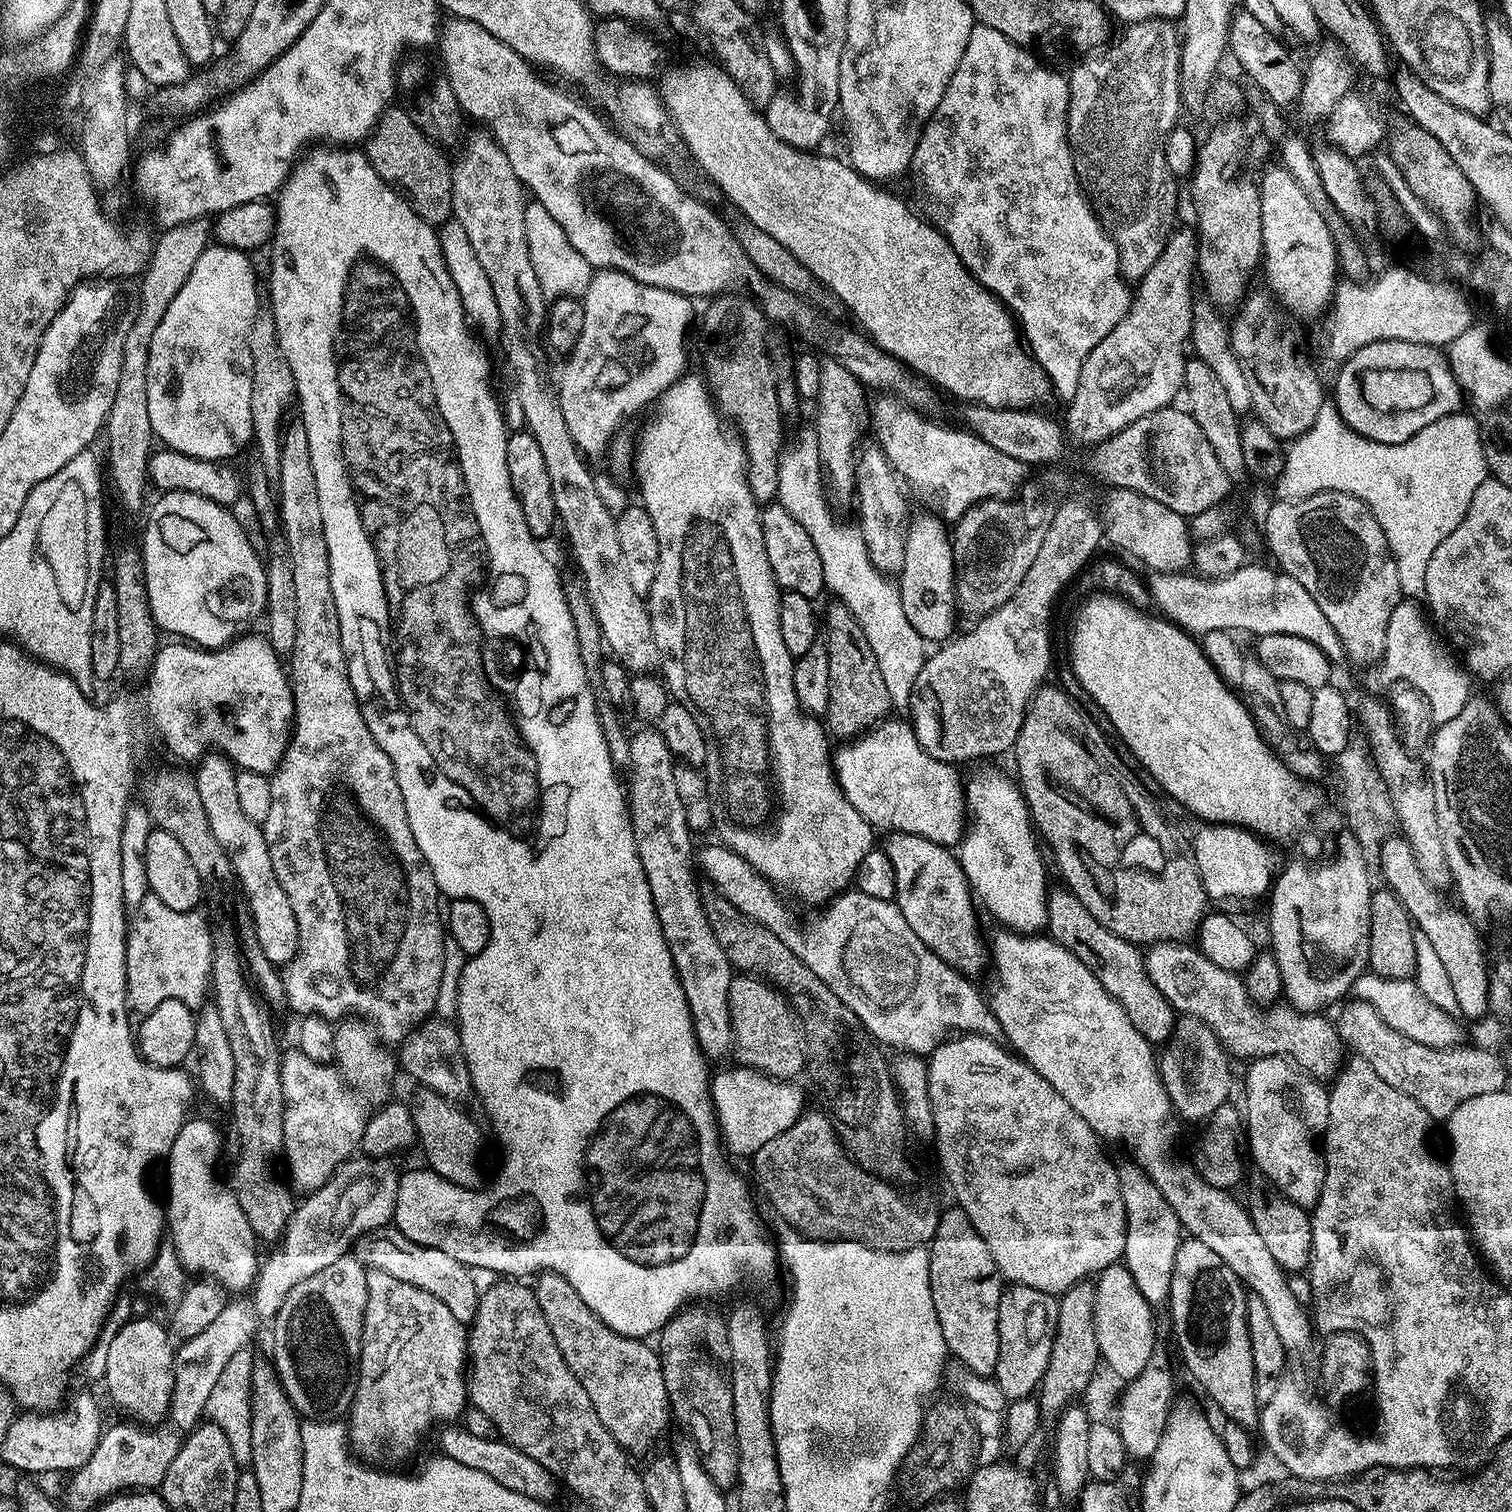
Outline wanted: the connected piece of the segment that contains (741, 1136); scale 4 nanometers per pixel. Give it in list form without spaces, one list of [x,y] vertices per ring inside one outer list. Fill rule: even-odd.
[[[736,1066],[733,1072],[720,1072],[717,1076],[715,1073],[711,1077],[712,1111],[716,1114],[723,1147],[733,1157],[752,1157],[766,1142],[770,1142],[770,1138],[782,1134],[801,1116],[806,1108],[804,1096],[794,1085],[747,1066]]]

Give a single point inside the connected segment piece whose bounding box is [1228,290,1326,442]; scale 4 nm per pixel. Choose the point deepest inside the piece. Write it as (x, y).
(1285, 393)

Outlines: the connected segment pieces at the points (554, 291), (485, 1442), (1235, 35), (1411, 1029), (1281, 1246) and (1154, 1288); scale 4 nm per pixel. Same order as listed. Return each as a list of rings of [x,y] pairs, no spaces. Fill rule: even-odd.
[[[535,200],[525,205],[523,222],[526,225],[528,253],[542,287],[543,296],[547,301],[554,301],[558,297],[570,296],[576,299],[583,297],[594,275],[591,264],[572,246],[566,238],[558,222],[550,217],[549,211]]]
[[[456,1422],[445,1423],[440,1430],[439,1451],[454,1462],[462,1462],[462,1466],[470,1466],[470,1470],[482,1470],[482,1474],[490,1474],[494,1482],[535,1500],[548,1502],[553,1499],[551,1496],[556,1492],[556,1484],[558,1488],[557,1477],[548,1472],[546,1466],[534,1462],[530,1454],[522,1454],[522,1450],[499,1438],[477,1438],[475,1434],[470,1434],[468,1428]]]
[[[1236,14],[1233,15],[1232,24],[1228,27],[1227,51],[1256,83],[1255,87],[1269,100],[1278,106],[1292,106],[1297,103],[1299,92],[1302,90],[1304,72],[1301,65],[1296,65],[1295,58],[1284,49],[1284,44],[1279,38],[1277,33],[1266,30],[1266,27],[1253,16]]]
[[[1365,972],[1353,984],[1353,997],[1374,1006],[1379,1017],[1391,1029],[1398,1030],[1404,1037],[1412,1038],[1424,1046],[1435,1049],[1457,1047],[1463,1043],[1462,1030],[1451,1013],[1434,1006],[1420,990],[1413,979],[1383,979],[1373,972]]]
[[[1261,1174],[1254,1175],[1252,1181],[1249,1179],[1248,1200],[1246,1207],[1248,1216],[1254,1222],[1258,1234],[1262,1234],[1262,1242],[1270,1249],[1270,1254],[1279,1268],[1285,1273],[1303,1273],[1309,1266],[1312,1254],[1312,1226],[1309,1213],[1302,1205],[1295,1204],[1269,1183],[1267,1177]]]
[[[1125,1162],[1119,1165],[1120,1193],[1126,1214],[1126,1242],[1122,1264],[1128,1268],[1131,1278],[1142,1298],[1151,1306],[1167,1305],[1170,1294],[1170,1274],[1174,1268],[1174,1254],[1182,1239],[1180,1219],[1170,1210],[1162,1190],[1137,1164]]]

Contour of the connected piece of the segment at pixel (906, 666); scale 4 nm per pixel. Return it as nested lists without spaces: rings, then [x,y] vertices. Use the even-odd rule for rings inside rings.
[[[811,427],[802,429],[789,444],[787,441],[780,449],[776,500],[784,507],[786,514],[791,514],[806,529],[806,534],[810,534],[810,542],[814,542],[814,550],[818,550],[818,558],[822,562],[825,589],[829,593],[832,591],[836,595],[833,597],[843,602],[850,610],[850,614],[858,618],[858,626],[864,628],[866,642],[870,642],[870,650],[874,650],[874,658],[878,662],[878,670],[882,670],[882,682],[886,682],[886,694],[890,694],[893,709],[907,709],[912,687],[926,659],[926,651],[924,652],[926,641],[920,637],[918,630],[914,630],[908,617],[908,610],[902,606],[899,587],[874,566],[859,527],[855,523],[843,524],[832,513],[833,505],[825,489],[824,474],[820,466],[818,438]]]

